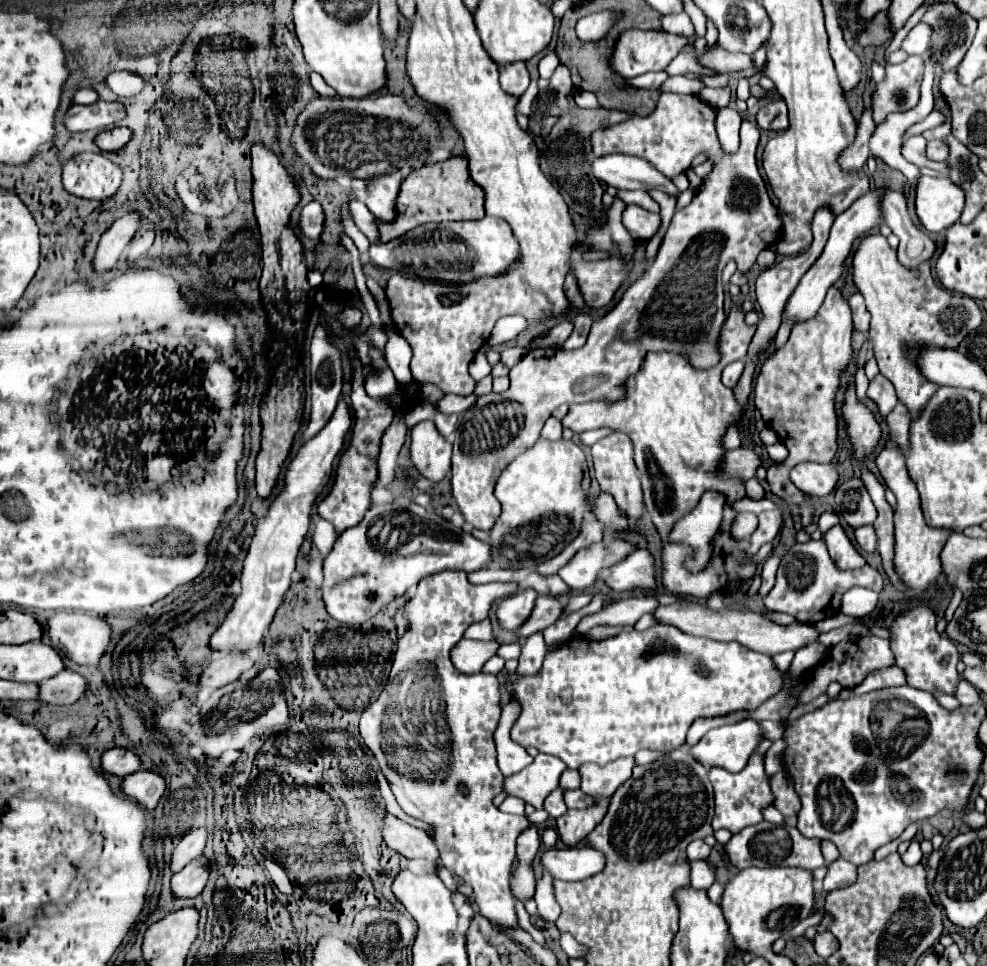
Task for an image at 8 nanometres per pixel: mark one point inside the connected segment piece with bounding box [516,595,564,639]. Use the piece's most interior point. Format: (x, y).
(547, 609)

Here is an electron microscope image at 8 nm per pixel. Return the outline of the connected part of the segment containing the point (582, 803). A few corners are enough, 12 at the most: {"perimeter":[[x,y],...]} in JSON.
{"perimeter":[[562,789],[568,809],[584,809],[594,803],[580,789]]}

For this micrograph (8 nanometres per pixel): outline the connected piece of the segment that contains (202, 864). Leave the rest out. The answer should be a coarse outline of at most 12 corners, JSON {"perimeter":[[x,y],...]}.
{"perimeter":[[208,861],[188,863],[170,879],[176,899],[196,897],[208,879]]}

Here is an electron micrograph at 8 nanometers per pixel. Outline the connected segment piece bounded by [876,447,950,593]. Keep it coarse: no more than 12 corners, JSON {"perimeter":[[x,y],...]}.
{"perimeter":[[886,447],[880,475],[896,495],[894,567],[904,589],[942,575],[950,531],[924,523],[904,455]]}

